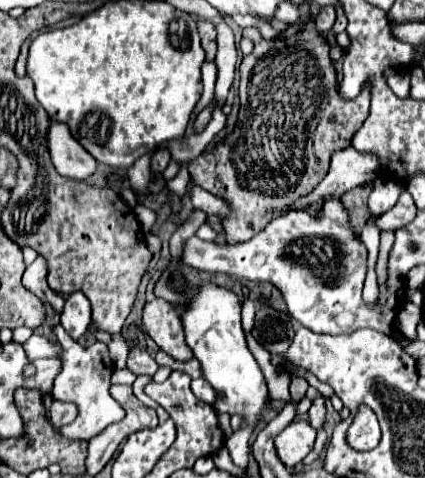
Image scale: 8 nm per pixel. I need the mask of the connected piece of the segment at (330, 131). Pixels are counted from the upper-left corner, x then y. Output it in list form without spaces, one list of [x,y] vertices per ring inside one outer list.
[[[255,27],[243,29],[243,37],[249,37],[255,49],[251,55],[243,57],[239,67],[241,107],[235,129],[219,141],[215,149],[201,153],[201,157],[189,165],[193,181],[211,195],[223,199],[231,209],[221,221],[227,245],[249,241],[263,231],[271,219],[291,211],[297,199],[307,197],[327,175],[331,155],[351,143],[355,131],[369,115],[369,91],[363,91],[355,99],[343,99],[339,95],[337,71],[329,59],[329,43],[315,29],[305,35],[301,45],[291,45],[289,39],[283,37],[267,41]]]

